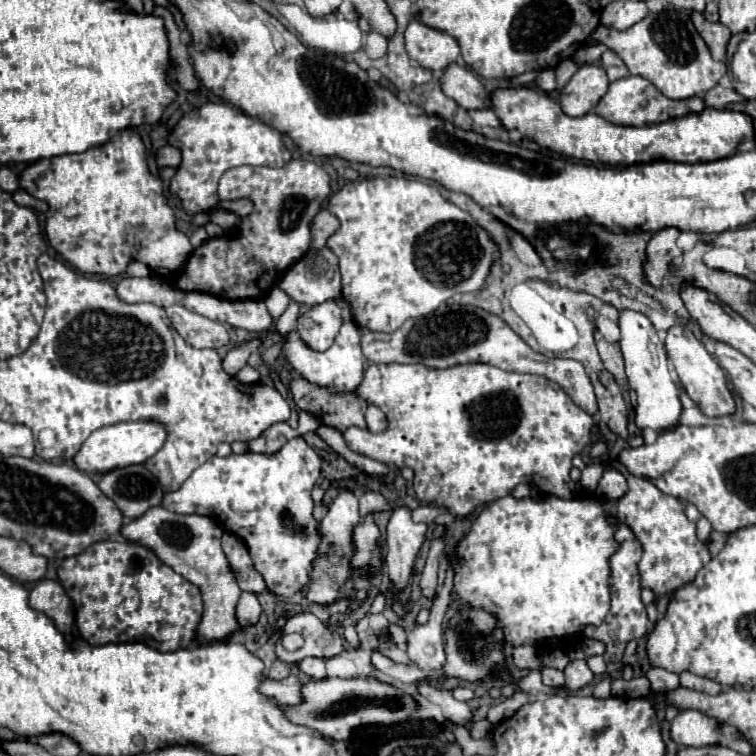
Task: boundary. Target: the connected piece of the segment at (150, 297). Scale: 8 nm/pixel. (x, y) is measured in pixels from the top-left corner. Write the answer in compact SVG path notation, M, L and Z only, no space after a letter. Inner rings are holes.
M123 278L115 288L119 300L127 304L139 304L139 302L151 302L159 304L161 308L179 304L183 300L183 292L179 292L169 282L157 280L157 278Z

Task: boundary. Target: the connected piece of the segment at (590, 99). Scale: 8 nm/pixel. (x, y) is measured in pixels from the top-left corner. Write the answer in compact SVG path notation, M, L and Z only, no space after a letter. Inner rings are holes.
M585 64L559 92L559 106L567 116L583 116L595 108L609 88L603 66Z

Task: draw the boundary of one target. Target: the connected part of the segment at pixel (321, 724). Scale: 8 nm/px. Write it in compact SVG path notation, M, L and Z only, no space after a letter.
M325 678L325 680L311 680L301 688L303 702L299 706L285 706L283 710L295 724L307 724L323 732L333 740L347 740L357 726L365 724L395 724L407 720L415 712L415 698L409 696L403 688L389 686L379 680L365 680L365 678Z

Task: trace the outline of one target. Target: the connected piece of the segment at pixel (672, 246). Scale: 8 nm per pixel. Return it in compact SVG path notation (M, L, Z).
M663 228L653 234L653 238L647 244L647 282L659 286L663 282L663 276L667 274L667 268L673 260L677 260L679 228Z

